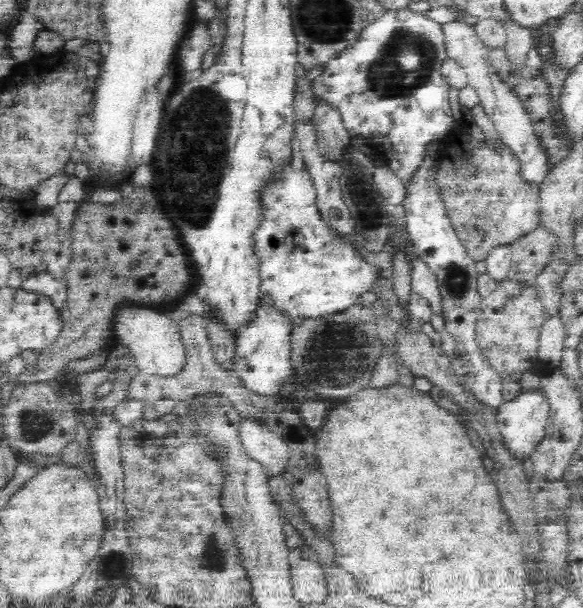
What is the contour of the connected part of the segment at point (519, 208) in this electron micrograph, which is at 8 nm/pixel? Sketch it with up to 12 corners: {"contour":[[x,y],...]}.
{"contour":[[437,142],[433,183],[460,242],[484,261],[539,228],[539,190],[506,144]]}

